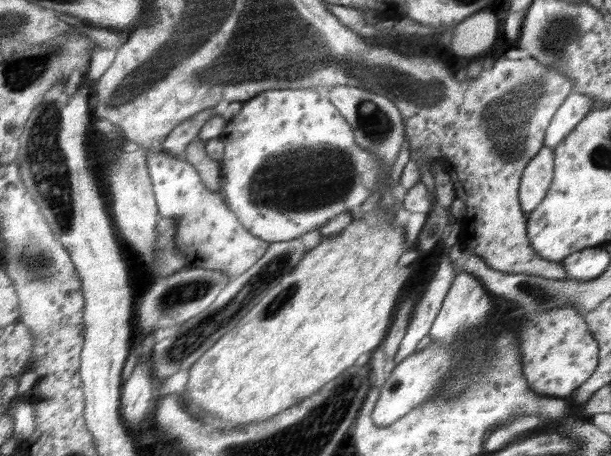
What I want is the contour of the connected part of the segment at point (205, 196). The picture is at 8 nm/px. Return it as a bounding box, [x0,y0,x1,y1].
[147,107,270,278]

